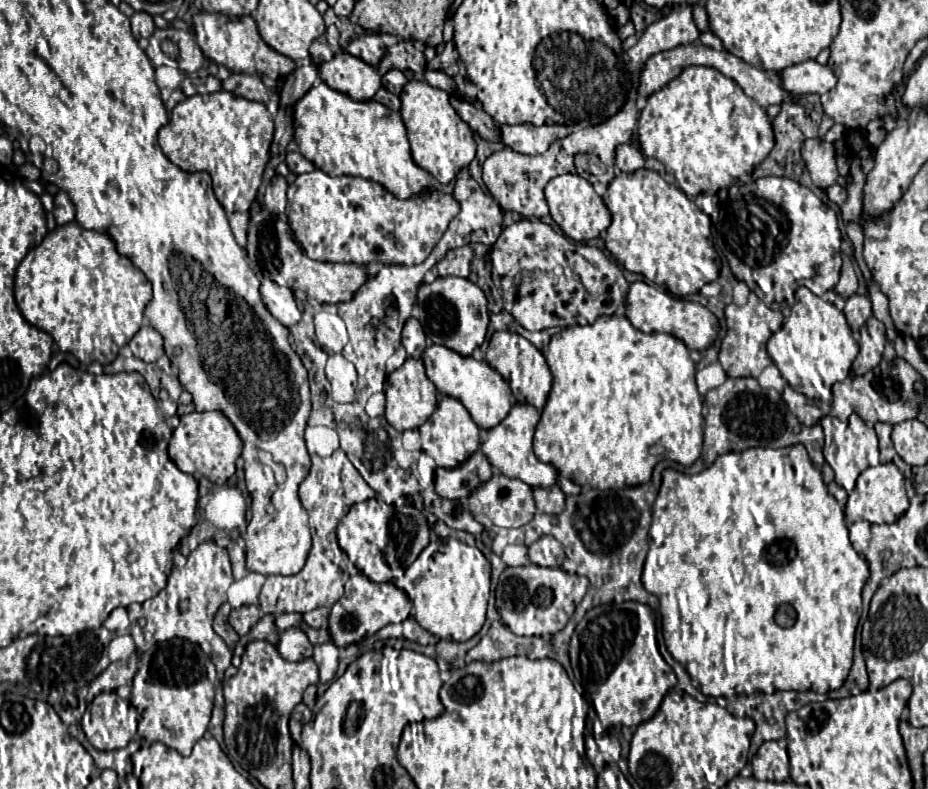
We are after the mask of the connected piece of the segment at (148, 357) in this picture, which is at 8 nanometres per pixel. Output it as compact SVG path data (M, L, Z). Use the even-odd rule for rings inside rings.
M148 322L134 334L128 346L132 354L144 362L156 362L164 354L164 338Z

